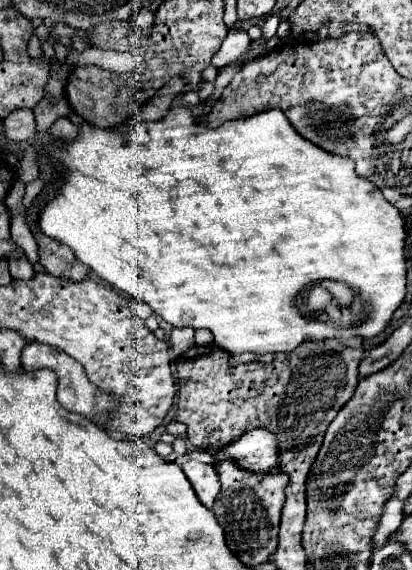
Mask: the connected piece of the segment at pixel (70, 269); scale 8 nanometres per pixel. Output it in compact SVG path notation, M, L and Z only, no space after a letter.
M32 226L32 232L34 232L34 238L36 238L38 248L40 248L40 252L38 252L40 264L46 272L60 276L60 278L70 278L70 280L88 278L88 272L90 272L88 266L84 266L68 246L48 238L36 226Z

